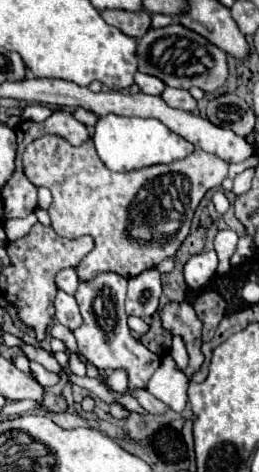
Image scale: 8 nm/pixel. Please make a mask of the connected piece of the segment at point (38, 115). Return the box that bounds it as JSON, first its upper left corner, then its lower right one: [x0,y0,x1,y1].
[21,105,53,121]

